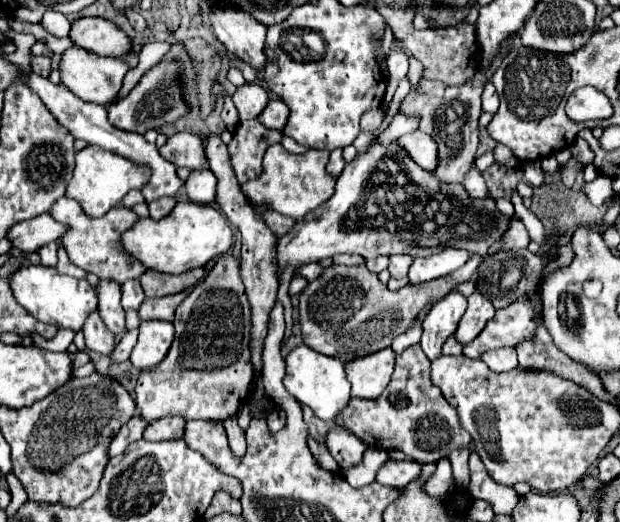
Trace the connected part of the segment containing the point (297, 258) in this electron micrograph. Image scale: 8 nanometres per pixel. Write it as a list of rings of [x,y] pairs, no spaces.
[[[375,140],[373,146],[369,146],[363,154],[357,154],[343,168],[331,200],[319,206],[313,214],[307,214],[301,222],[295,222],[289,234],[279,238],[277,258],[279,268],[283,268],[285,264],[293,264],[297,268],[335,254],[361,254],[365,258],[377,258],[381,254],[411,254],[413,258],[417,258],[437,254],[445,248],[463,248],[469,254],[487,256],[487,250],[509,230],[511,220],[513,216],[497,210],[493,198],[471,198],[461,184],[441,182],[435,174],[417,166],[407,150],[397,142],[383,146]]]

